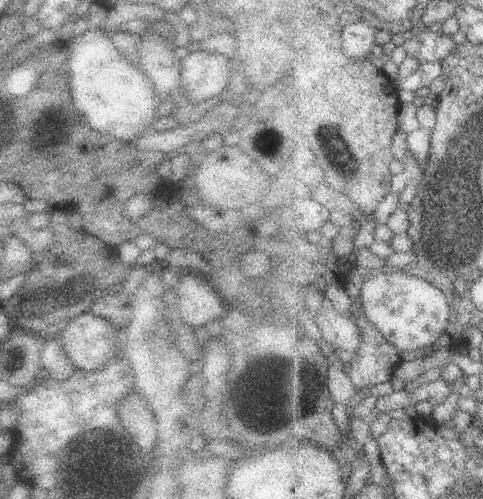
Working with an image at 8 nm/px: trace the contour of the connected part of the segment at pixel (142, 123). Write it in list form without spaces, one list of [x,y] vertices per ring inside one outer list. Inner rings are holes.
[[[86,30],[70,44],[68,72],[72,80],[72,98],[76,108],[84,112],[90,128],[129,144],[154,126],[160,100],[150,80],[140,66],[130,64],[114,50],[114,44],[102,30]]]

